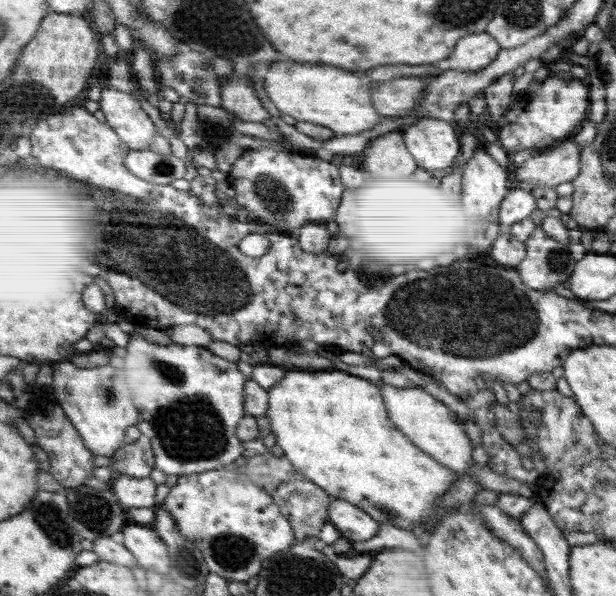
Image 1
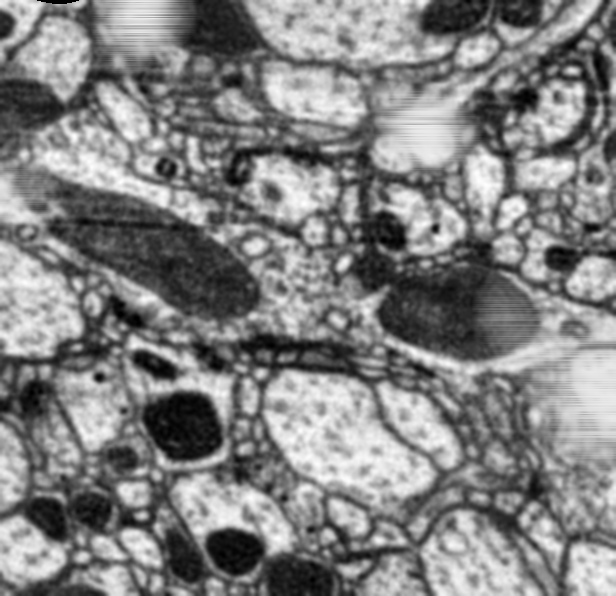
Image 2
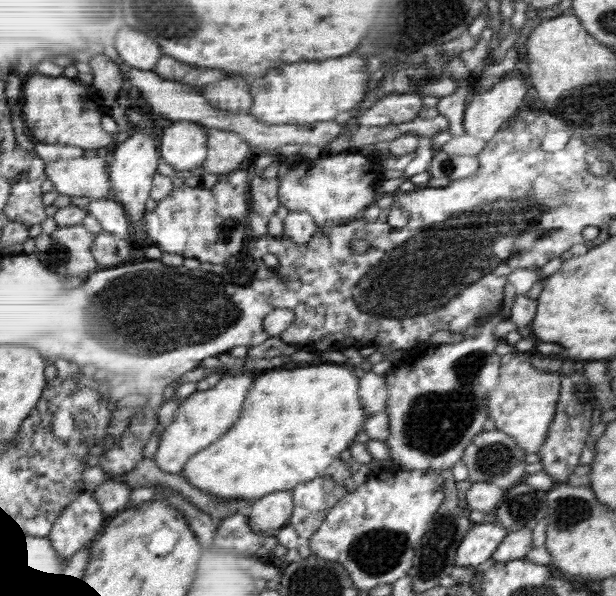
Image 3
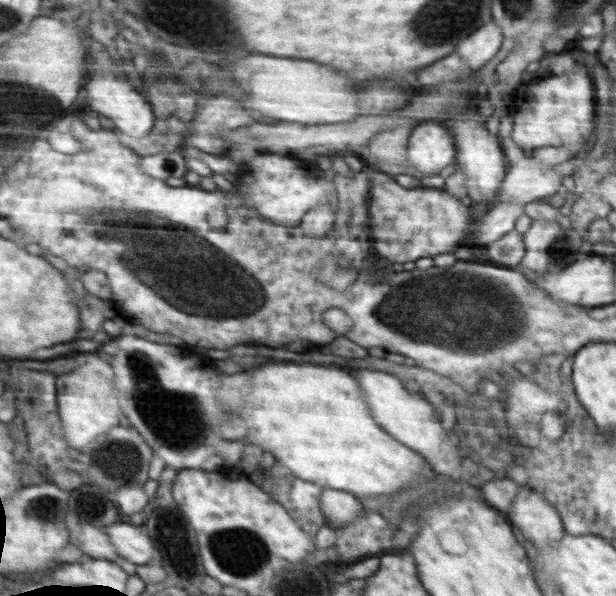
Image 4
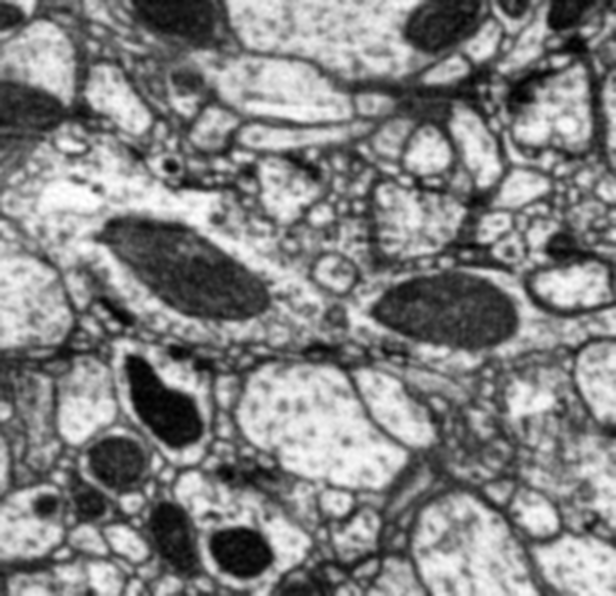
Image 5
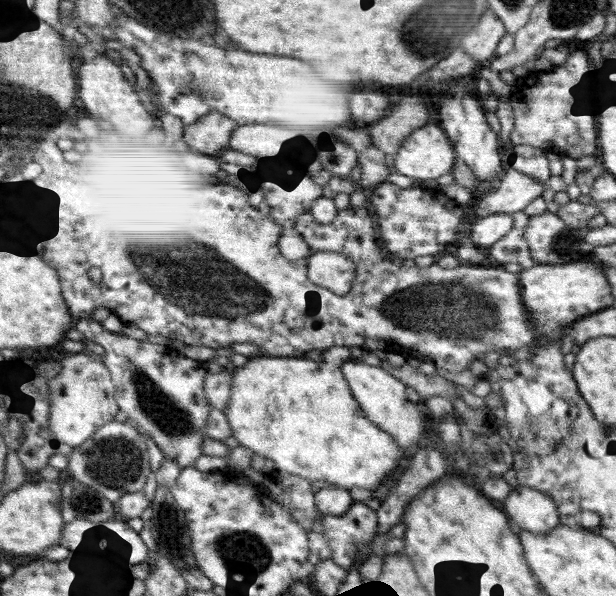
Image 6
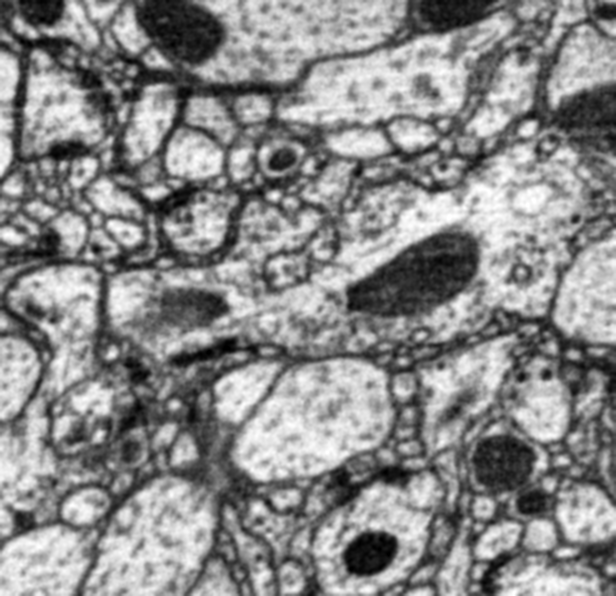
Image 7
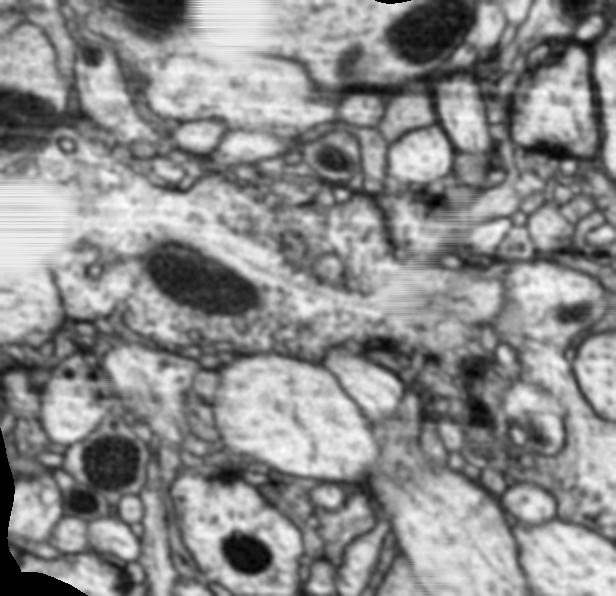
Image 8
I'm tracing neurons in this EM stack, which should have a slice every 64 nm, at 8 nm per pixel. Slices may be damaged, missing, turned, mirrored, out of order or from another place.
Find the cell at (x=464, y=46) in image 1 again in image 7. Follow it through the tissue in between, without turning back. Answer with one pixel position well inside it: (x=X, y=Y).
(x=133, y=39)

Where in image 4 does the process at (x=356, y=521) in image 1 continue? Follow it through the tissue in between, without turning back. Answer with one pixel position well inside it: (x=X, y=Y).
(x=341, y=508)

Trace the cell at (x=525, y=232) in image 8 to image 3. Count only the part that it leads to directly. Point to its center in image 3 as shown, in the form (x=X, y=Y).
(x=109, y=251)

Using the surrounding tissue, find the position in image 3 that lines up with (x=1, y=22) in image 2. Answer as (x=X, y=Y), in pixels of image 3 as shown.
(x=614, y=22)

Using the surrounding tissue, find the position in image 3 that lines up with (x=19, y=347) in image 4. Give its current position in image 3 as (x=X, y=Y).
(x=596, y=347)

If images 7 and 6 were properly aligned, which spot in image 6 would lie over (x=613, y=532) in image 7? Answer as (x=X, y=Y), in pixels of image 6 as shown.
(x=2, y=532)

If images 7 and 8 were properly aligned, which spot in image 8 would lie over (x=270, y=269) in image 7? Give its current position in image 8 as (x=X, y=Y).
(x=345, y=269)

